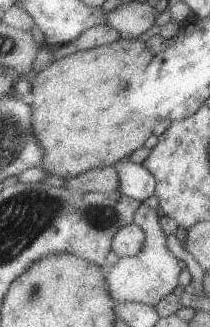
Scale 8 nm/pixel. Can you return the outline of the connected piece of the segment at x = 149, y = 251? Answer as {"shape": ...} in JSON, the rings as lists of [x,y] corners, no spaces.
{"shape":[[[140,203],[140,206],[135,210],[132,222],[138,224],[141,231],[144,231],[145,243],[137,255],[120,257],[114,265],[110,265],[109,271],[104,274],[107,293],[116,303],[131,301],[131,303],[154,306],[175,289],[180,269],[173,253],[167,249],[166,235],[161,231],[160,217],[157,216],[153,208]]]}

